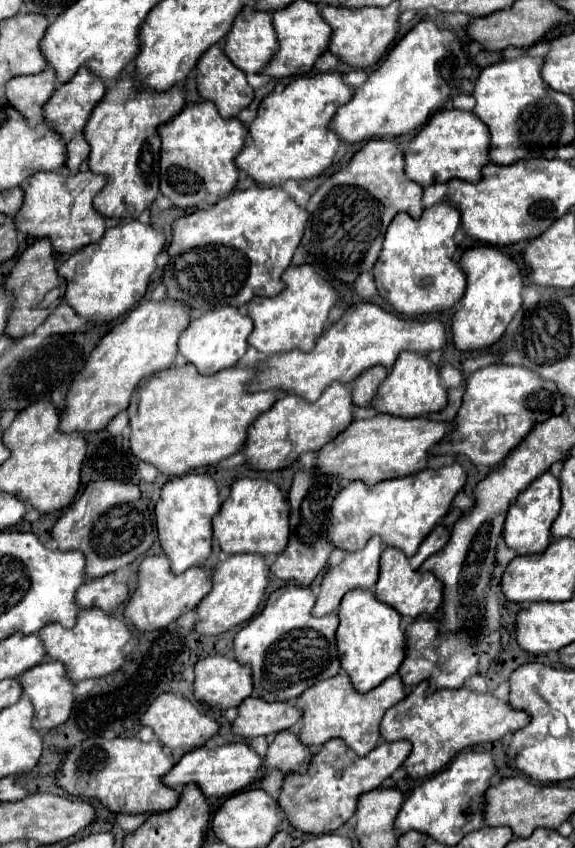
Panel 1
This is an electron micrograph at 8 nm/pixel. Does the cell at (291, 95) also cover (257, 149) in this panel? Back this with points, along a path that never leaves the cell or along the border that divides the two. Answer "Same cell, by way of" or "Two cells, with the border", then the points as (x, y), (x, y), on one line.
Same cell, by way of (282, 120), (254, 129)

